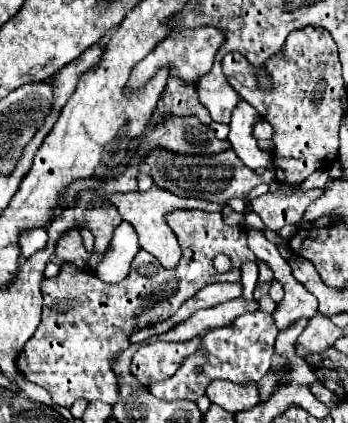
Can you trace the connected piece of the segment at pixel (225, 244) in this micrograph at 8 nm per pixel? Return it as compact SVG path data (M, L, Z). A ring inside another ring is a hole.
M175 211L167 217L171 229L179 239L181 245L181 261L173 271L163 269L155 257L151 257L147 251L139 251L133 259L133 269L125 281L119 285L107 285L99 281L97 277L91 277L91 271L75 269L71 263L63 264L57 277L43 279L41 293L43 293L43 319L35 335L23 345L23 351L19 353L17 367L19 371L33 383L41 385L49 391L55 405L71 407L75 401L85 399L89 401L105 401L113 405L117 401L117 379L111 371L111 359L129 347L127 337L147 325L153 325L157 321L163 321L171 317L187 299L191 299L199 289L203 289L209 283L221 283L231 281L237 283L241 279L239 267L245 261L257 261L255 255L247 247L247 231L241 225L227 225L219 213L205 213L205 211ZM223 253L231 259L231 271L217 273L213 269L213 259Z

